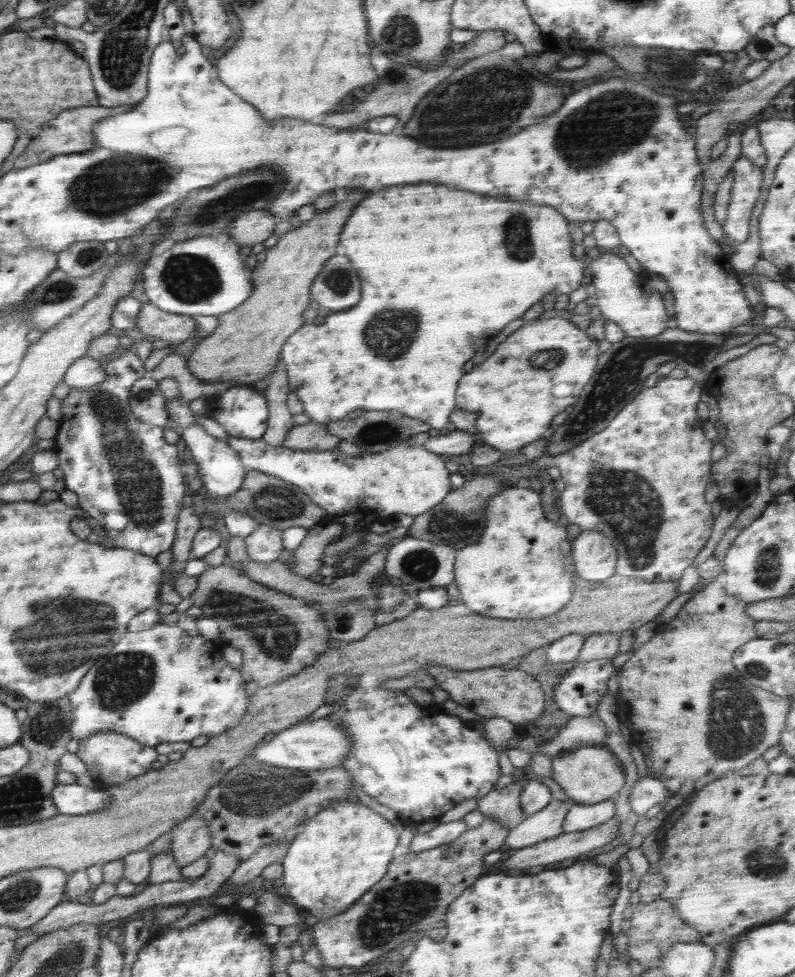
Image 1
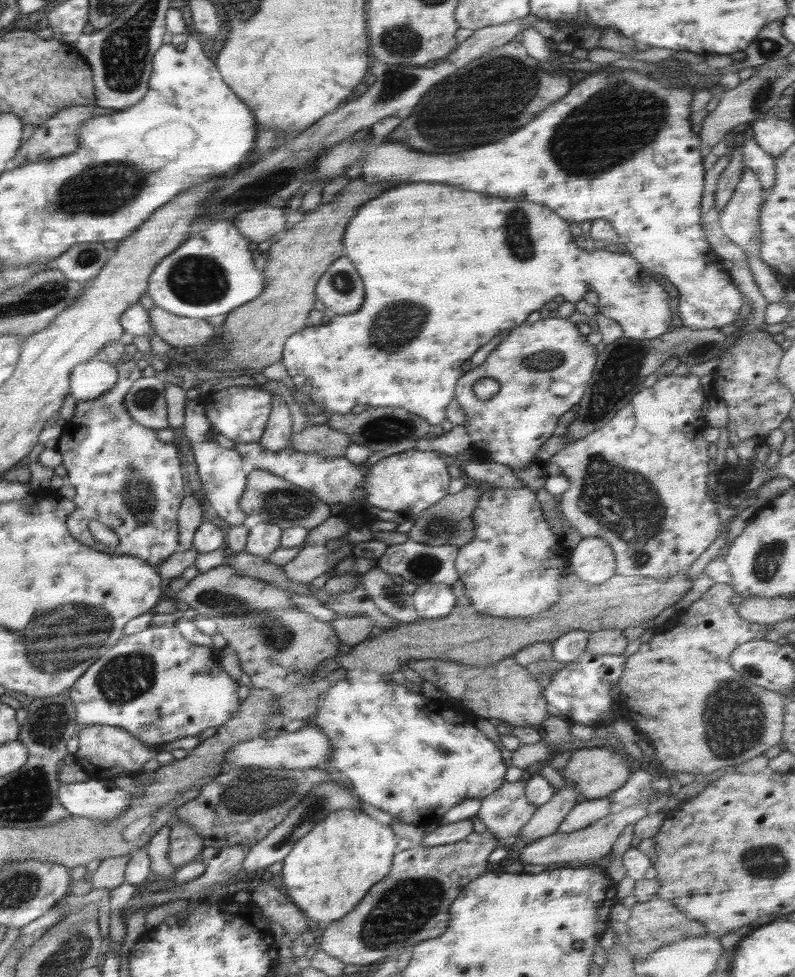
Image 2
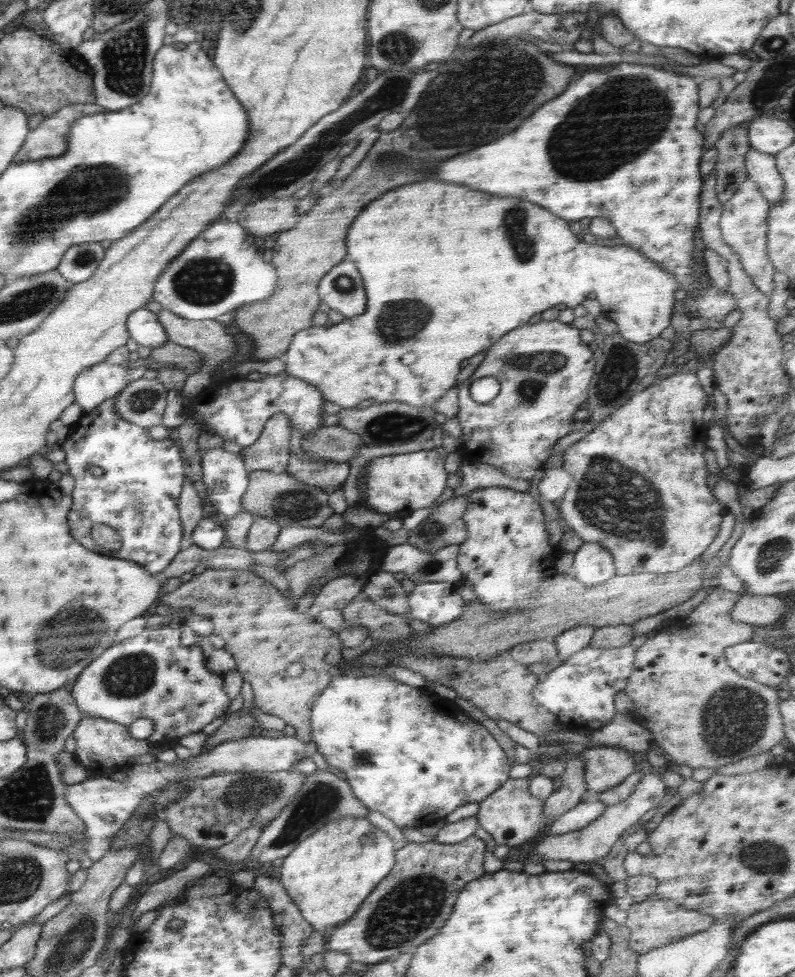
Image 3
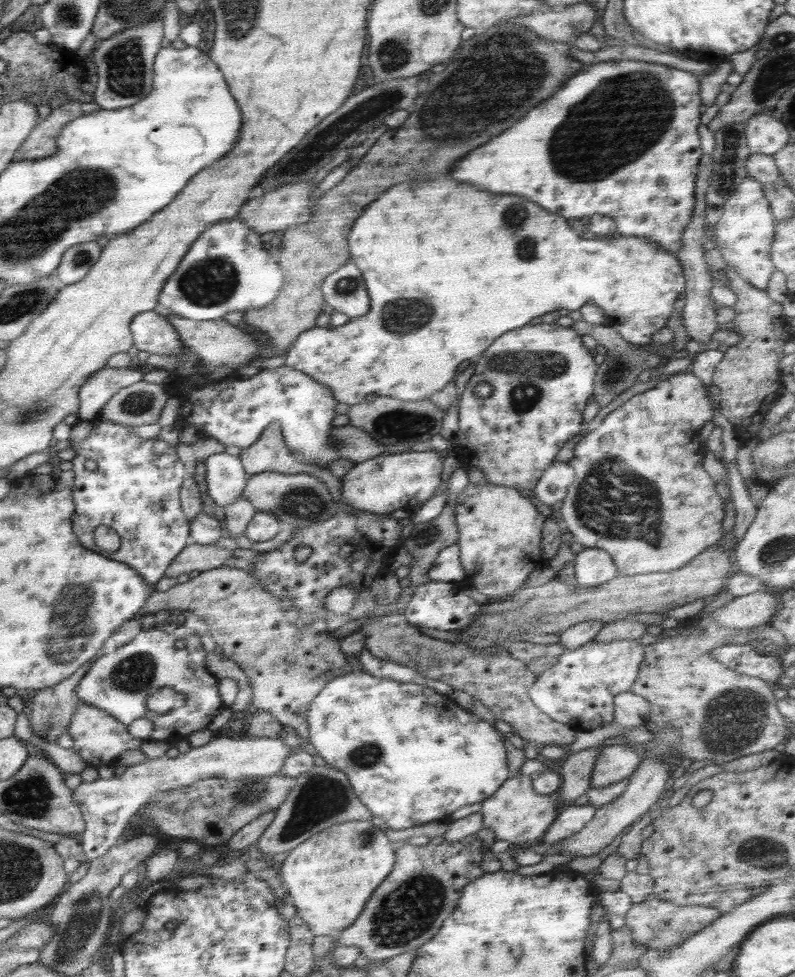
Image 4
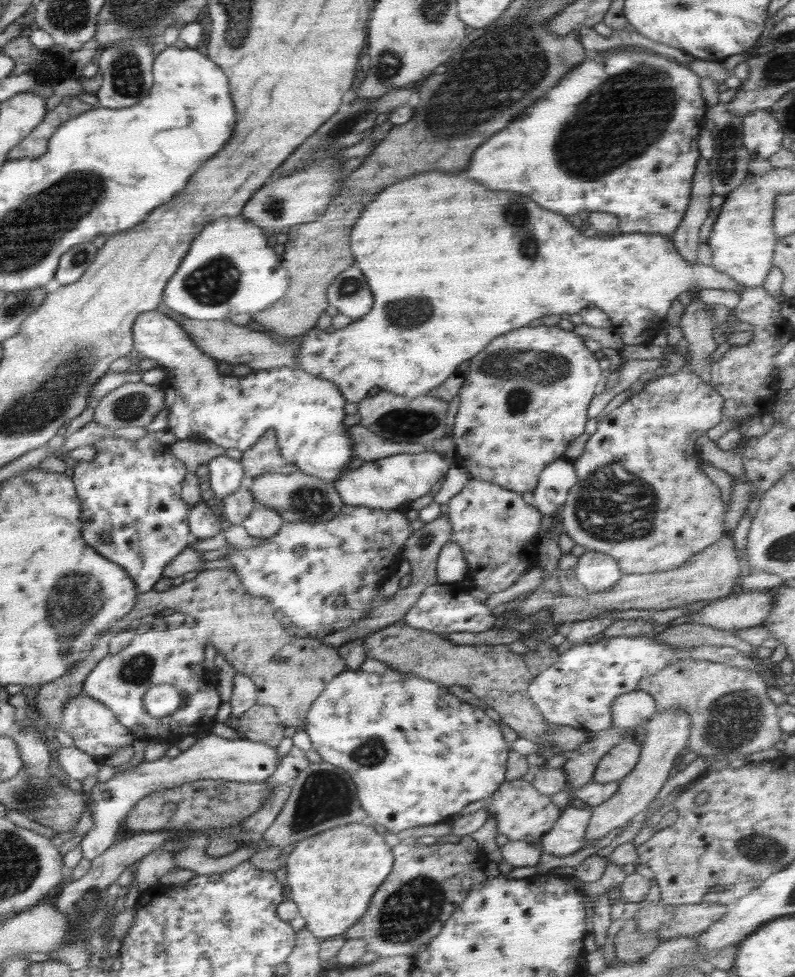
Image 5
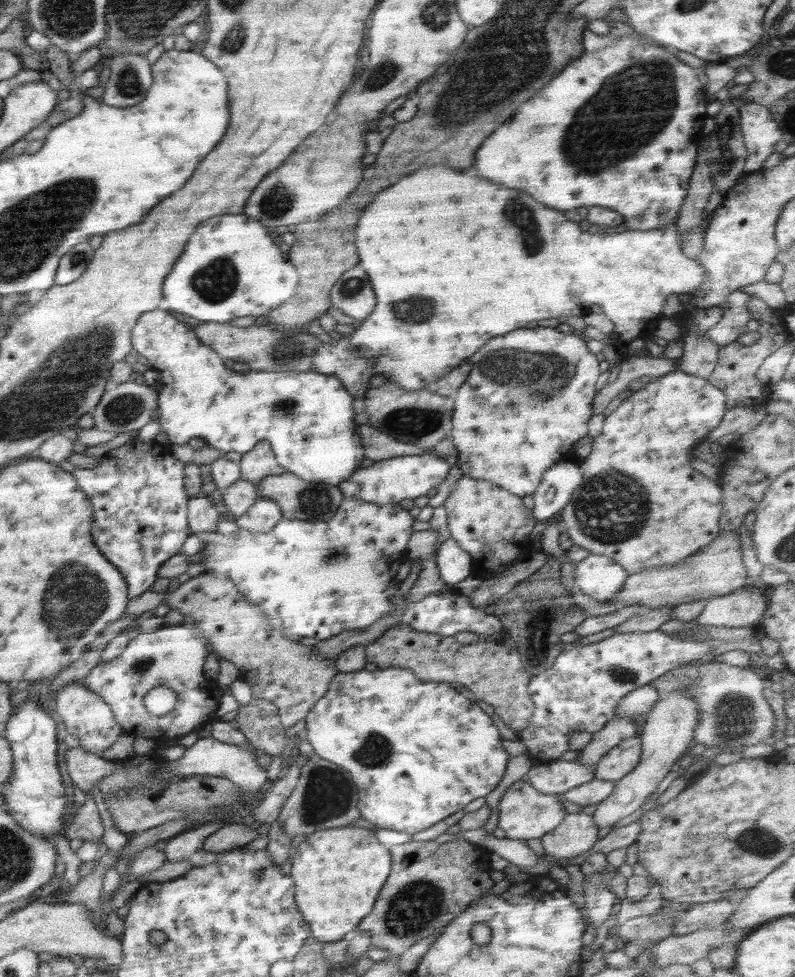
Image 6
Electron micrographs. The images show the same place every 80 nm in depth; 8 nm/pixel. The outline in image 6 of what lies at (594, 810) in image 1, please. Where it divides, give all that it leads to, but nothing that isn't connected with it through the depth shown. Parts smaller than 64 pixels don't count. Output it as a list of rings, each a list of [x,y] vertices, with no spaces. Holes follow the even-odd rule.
[[[578,812],[566,815],[554,830],[547,832],[540,840],[546,855],[570,859],[596,844],[599,829],[590,814]]]

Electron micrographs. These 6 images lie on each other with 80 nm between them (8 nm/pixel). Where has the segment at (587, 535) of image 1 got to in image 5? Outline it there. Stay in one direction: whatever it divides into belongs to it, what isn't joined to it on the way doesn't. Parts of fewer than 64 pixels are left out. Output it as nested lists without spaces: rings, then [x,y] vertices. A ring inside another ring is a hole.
[[[586,551],[579,556],[574,574],[589,593],[610,588],[622,575],[615,558],[594,551]]]

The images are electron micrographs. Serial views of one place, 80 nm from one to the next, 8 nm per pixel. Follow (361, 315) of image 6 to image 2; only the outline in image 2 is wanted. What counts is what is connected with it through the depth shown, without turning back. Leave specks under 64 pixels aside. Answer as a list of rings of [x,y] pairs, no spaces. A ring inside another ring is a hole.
[[[338,258],[316,284],[316,299],[338,315],[356,312],[364,304],[364,288],[348,258]]]

